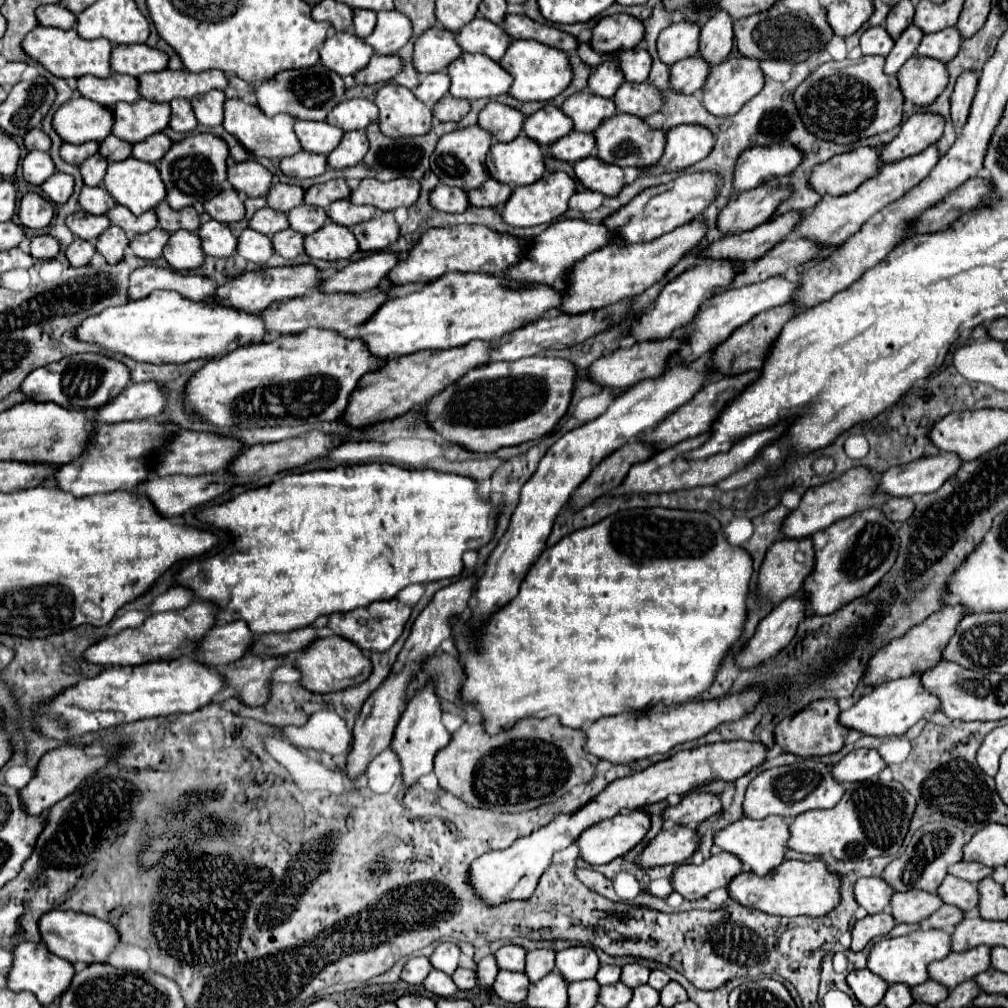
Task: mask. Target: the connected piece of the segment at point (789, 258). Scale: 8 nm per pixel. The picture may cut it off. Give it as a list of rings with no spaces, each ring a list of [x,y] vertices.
[[[786,238],[776,248],[768,250],[762,258],[744,264],[744,274],[736,276],[730,288],[740,288],[748,284],[762,282],[770,276],[784,276],[786,270],[796,270],[818,254],[818,246],[806,238]]]

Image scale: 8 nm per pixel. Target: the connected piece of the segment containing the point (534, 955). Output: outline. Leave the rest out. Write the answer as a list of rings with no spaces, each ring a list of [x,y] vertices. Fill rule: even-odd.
[[[534,950],[534,952],[528,952],[526,954],[526,968],[524,968],[524,974],[528,976],[530,982],[536,982],[540,978],[544,978],[548,972],[554,970],[554,956],[556,952],[552,950]]]

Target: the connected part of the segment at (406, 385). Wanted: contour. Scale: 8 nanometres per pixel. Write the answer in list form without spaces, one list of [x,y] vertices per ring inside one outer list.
[[[470,342],[462,348],[452,350],[424,350],[420,354],[408,354],[408,358],[390,358],[376,370],[364,374],[350,394],[348,408],[340,418],[352,428],[364,428],[368,424],[384,422],[406,414],[412,406],[422,406],[428,398],[442,392],[450,382],[456,382],[468,370],[484,366],[490,358],[490,344],[488,342]]]

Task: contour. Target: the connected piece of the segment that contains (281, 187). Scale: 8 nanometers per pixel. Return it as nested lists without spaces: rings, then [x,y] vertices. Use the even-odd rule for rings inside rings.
[[[276,184],[266,194],[266,202],[272,210],[290,212],[292,208],[304,202],[304,190],[294,184]]]

